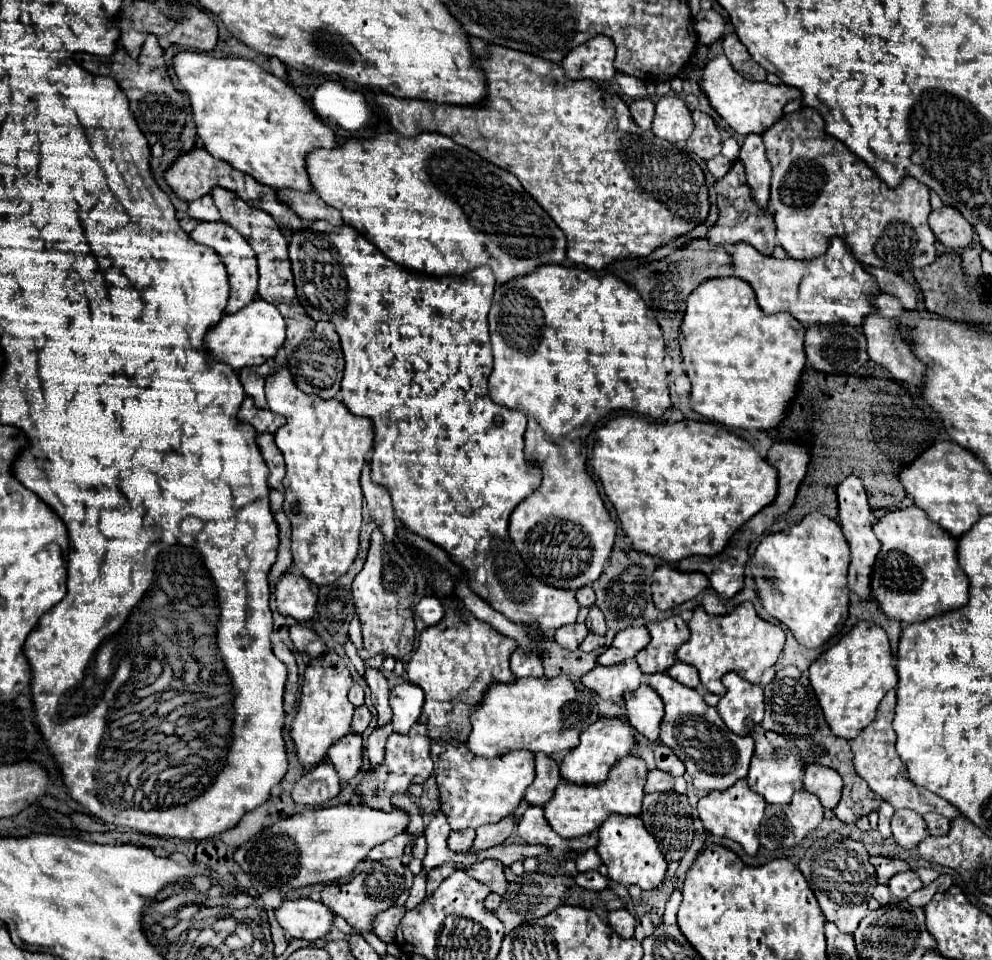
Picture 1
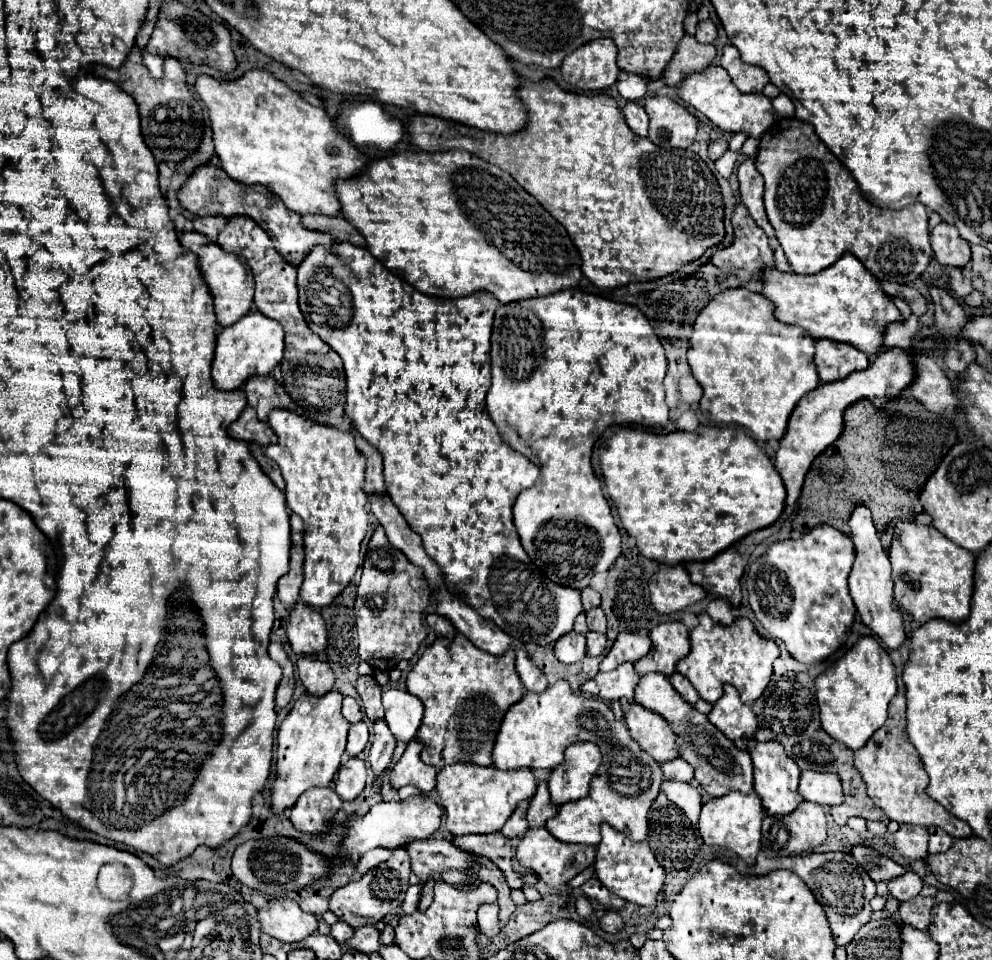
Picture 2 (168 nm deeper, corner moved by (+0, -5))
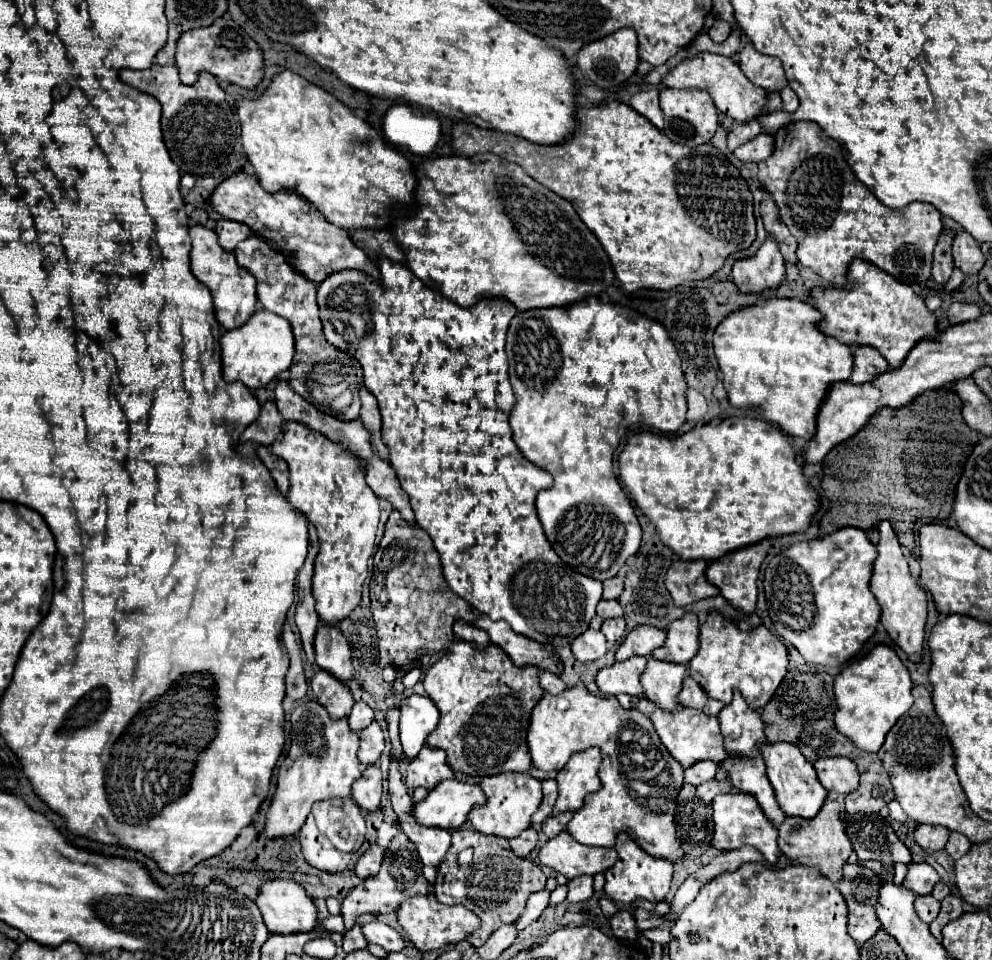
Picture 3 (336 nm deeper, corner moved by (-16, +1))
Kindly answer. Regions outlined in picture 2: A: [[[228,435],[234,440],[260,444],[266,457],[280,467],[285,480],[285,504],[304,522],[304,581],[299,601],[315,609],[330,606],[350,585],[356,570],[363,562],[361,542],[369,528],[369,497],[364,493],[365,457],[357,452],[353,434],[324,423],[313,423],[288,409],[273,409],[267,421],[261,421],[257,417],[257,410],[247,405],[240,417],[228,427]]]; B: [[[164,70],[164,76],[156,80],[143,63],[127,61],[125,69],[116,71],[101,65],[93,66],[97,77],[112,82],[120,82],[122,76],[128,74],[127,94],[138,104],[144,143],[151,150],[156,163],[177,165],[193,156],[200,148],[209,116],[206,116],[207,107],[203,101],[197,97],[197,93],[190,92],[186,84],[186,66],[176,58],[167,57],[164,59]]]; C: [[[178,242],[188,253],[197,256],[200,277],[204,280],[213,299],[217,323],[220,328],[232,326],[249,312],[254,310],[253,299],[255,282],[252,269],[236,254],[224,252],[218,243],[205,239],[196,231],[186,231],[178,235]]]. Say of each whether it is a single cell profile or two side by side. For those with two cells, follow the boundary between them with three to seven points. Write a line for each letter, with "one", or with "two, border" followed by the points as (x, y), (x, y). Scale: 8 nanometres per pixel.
A: two, border (267, 421), (267, 425), (277, 440), (269, 443), (264, 448)
B: one
C: one

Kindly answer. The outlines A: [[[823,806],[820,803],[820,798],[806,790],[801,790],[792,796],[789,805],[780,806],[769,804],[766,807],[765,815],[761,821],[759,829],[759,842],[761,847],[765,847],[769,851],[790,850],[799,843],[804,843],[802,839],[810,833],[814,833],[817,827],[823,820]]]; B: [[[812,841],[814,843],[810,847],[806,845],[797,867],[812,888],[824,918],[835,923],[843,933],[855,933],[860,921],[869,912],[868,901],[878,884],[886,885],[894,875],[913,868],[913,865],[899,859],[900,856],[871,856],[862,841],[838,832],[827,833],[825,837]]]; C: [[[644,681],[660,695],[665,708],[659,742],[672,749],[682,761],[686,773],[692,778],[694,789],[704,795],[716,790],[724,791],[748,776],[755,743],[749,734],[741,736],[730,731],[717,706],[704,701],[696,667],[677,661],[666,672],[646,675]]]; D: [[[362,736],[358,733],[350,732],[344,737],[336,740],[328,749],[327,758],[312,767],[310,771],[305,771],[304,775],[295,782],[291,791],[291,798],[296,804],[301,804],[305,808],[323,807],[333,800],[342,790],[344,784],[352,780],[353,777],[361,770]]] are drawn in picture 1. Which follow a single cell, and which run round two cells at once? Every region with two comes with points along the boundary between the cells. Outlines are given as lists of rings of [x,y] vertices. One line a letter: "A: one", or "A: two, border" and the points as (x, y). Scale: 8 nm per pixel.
A: one
B: two, border (871, 856), (870, 862), (875, 867), (878, 883)
C: two, border (664, 672), (686, 686), (699, 689)
D: two, border (327, 757), (333, 764), (343, 784)

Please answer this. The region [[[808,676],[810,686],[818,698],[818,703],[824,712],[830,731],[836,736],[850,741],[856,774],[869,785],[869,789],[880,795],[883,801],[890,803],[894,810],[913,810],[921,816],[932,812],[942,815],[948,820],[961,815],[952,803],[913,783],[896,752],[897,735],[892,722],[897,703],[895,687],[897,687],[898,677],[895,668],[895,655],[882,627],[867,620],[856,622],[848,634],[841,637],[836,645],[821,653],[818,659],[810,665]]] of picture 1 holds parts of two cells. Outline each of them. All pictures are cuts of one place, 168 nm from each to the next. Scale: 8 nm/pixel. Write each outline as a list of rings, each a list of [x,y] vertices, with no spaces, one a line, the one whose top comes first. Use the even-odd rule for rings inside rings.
[[[867,620],[856,622],[836,645],[821,653],[810,665],[808,676],[830,731],[849,741],[871,724],[882,698],[898,683],[888,636],[882,627]]]
[[[892,689],[882,698],[880,706],[877,707],[875,719],[872,720],[871,724],[864,728],[855,739],[850,741],[856,774],[869,785],[869,789],[880,795],[883,801],[890,803],[894,810],[913,810],[921,816],[932,812],[942,815],[948,820],[954,819],[961,813],[952,803],[942,799],[936,793],[916,785],[909,779],[908,771],[902,764],[900,756],[898,756],[895,749],[897,735],[893,729],[892,722],[896,703],[896,691]]]

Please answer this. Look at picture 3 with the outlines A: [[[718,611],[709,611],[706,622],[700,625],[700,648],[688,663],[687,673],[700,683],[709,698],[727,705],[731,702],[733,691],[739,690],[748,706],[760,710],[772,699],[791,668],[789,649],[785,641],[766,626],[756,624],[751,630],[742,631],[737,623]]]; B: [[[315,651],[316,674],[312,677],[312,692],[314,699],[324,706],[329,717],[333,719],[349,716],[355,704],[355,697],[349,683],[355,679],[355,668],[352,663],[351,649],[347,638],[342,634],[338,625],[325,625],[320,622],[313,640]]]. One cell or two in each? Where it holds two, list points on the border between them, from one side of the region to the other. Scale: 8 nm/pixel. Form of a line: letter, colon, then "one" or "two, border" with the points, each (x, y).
A: one
B: two, border (317, 667), (326, 669), (348, 684)

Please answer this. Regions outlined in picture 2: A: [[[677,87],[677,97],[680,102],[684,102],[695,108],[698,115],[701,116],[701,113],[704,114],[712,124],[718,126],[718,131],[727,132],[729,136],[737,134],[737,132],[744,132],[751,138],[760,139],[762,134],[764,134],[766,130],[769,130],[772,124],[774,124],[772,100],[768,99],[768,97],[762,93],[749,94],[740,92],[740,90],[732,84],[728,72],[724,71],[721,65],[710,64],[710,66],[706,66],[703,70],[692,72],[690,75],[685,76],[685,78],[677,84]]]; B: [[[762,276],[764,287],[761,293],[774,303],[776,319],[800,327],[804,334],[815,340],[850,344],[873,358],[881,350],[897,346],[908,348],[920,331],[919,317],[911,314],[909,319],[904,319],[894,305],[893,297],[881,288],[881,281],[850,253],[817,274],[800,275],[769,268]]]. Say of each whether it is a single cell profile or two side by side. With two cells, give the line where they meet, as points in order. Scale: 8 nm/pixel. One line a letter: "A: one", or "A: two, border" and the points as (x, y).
A: one
B: two, border (905, 320), (894, 321), (885, 328), (883, 335), (885, 348)

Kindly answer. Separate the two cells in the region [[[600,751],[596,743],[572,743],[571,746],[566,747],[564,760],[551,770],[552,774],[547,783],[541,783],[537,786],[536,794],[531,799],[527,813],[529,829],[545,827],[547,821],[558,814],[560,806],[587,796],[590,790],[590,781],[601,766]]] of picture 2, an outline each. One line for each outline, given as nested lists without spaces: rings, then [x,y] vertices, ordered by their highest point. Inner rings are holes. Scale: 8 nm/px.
[[[572,743],[564,751],[564,760],[553,768],[547,781],[551,804],[560,807],[587,796],[590,781],[601,766],[596,743]]]
[[[547,783],[539,784],[536,794],[532,797],[528,807],[528,828],[535,829],[545,827],[547,821],[558,814],[558,809],[559,807],[551,804],[550,791],[548,790]]]

